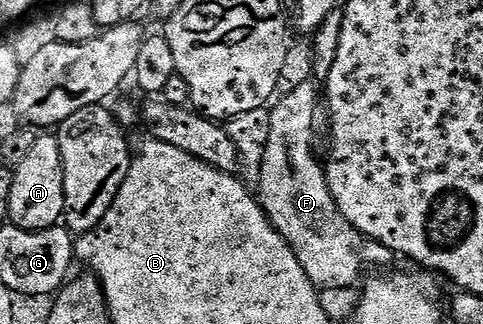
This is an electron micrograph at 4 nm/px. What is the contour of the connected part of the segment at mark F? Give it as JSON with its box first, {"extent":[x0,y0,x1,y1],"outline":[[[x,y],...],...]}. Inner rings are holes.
{"extent":[256,80,396,292],"outline":[[[310,80],[299,82],[273,103],[268,144],[261,162],[256,192],[265,214],[294,250],[306,276],[319,291],[326,292],[352,287],[363,265],[391,267],[396,255],[389,247],[377,240],[369,240],[352,227],[330,194],[323,163],[318,162],[312,148],[316,114],[320,106],[315,86]]]}

